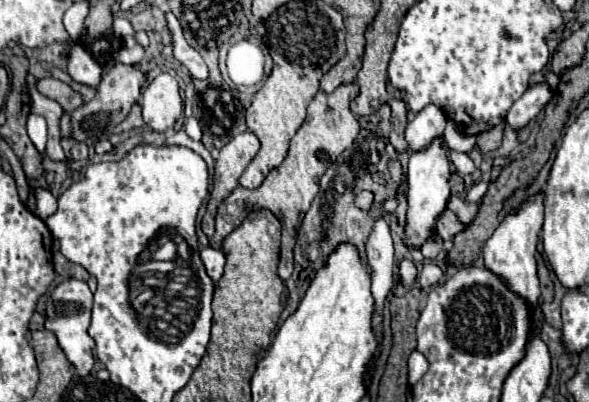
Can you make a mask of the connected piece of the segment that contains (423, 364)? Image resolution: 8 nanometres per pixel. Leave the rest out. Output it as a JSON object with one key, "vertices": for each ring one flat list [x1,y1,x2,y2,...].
{"vertices":[[413,350,411,356,409,356,409,384,417,384,421,380,421,376,427,372,429,368,429,362,427,358,419,352,419,350]]}

